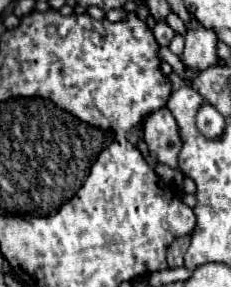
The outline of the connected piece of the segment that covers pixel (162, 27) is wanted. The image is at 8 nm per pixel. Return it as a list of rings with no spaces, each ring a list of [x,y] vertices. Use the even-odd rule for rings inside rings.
[[[157,21],[157,25],[153,27],[153,33],[155,33],[155,39],[161,47],[167,47],[171,43],[171,39],[175,37],[175,31],[169,27],[167,21]]]

